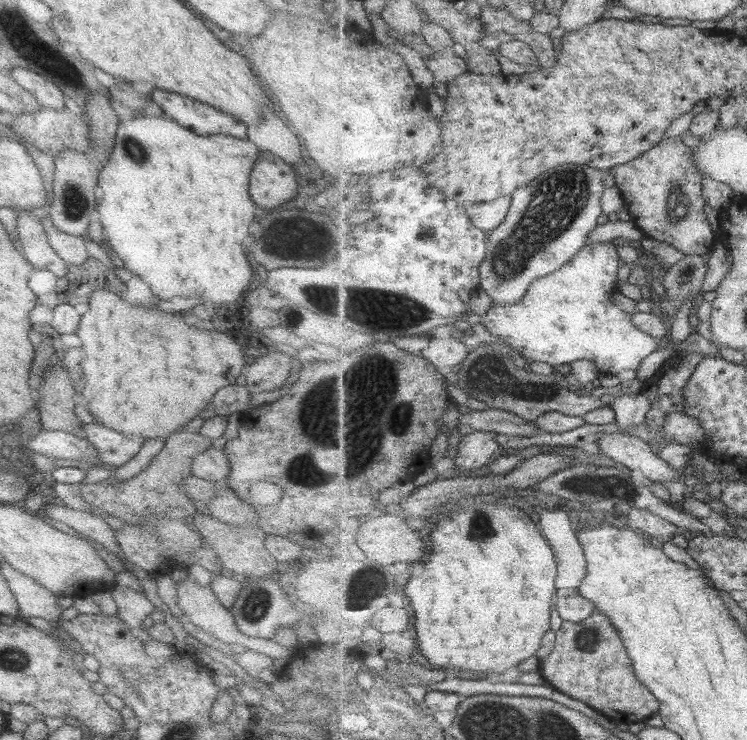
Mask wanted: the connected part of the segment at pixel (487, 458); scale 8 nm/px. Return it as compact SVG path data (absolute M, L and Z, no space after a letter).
M478 431L470 436L462 436L457 444L458 455L453 460L454 465L463 473L489 466L501 451L501 444L495 441L495 434L497 433Z

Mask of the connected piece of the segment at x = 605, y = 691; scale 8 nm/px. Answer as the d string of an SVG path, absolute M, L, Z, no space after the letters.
M596 610L593 616L580 623L564 621L556 633L555 648L547 658L542 659L540 674L559 692L575 698L575 700L582 700L617 723L645 722L650 716L659 712L659 700L637 680L633 662L631 662L625 646L621 646L621 638L617 634L617 629L603 612Z

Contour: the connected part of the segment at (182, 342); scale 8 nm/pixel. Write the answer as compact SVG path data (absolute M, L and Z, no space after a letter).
M94 290L88 306L80 315L75 334L81 340L81 394L87 400L87 410L93 422L119 432L125 437L166 439L193 420L212 401L218 388L234 383L245 366L241 348L233 338L219 332L197 332L183 324L179 316L149 308L131 308L117 294L108 290Z

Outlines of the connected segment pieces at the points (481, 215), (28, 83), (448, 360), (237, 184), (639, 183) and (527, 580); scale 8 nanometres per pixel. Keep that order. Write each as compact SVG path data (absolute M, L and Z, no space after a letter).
M505 195L489 202L467 204L467 212L476 228L490 233L496 231L505 222L513 199L513 195Z
M15 68L13 70L13 80L21 88L25 88L27 92L35 96L39 106L53 110L64 110L63 93L51 82L43 80L41 76L37 76L37 74L33 74L33 72L25 70L25 68Z
M432 337L423 350L423 356L438 369L449 371L453 366L461 365L470 351L469 346L453 337L448 339Z
M141 114L119 122L112 151L98 174L101 199L96 208L103 237L124 263L123 270L141 276L153 296L161 300L197 296L217 306L235 302L253 278L241 242L250 235L247 230L254 219L256 206L249 198L248 178L260 151L246 138L227 134L201 136L164 115Z
M681 136L665 137L655 148L648 150L643 156L631 162L617 165L609 170L614 178L614 184L621 192L623 204L628 207L631 220L649 238L666 242L680 250L685 255L708 256L717 245L716 230L709 222L706 206L708 202L703 196L703 176L696 171L694 152Z
M502 497L494 502L479 500L470 504L463 504L446 510L433 522L433 531L430 535L431 560L427 564L420 566L419 572L415 571L409 582L404 587L405 593L410 598L411 606L416 617L415 639L417 640L418 652L422 654L430 664L437 669L458 668L458 670L469 670L475 672L477 676L487 676L487 674L503 674L515 666L519 666L524 660L529 660L540 651L545 635L552 629L552 612L555 607L555 597L558 588L555 588L557 580L557 559L553 547L545 538L543 532L537 530L535 522L521 511L521 509L510 507L502 502Z

